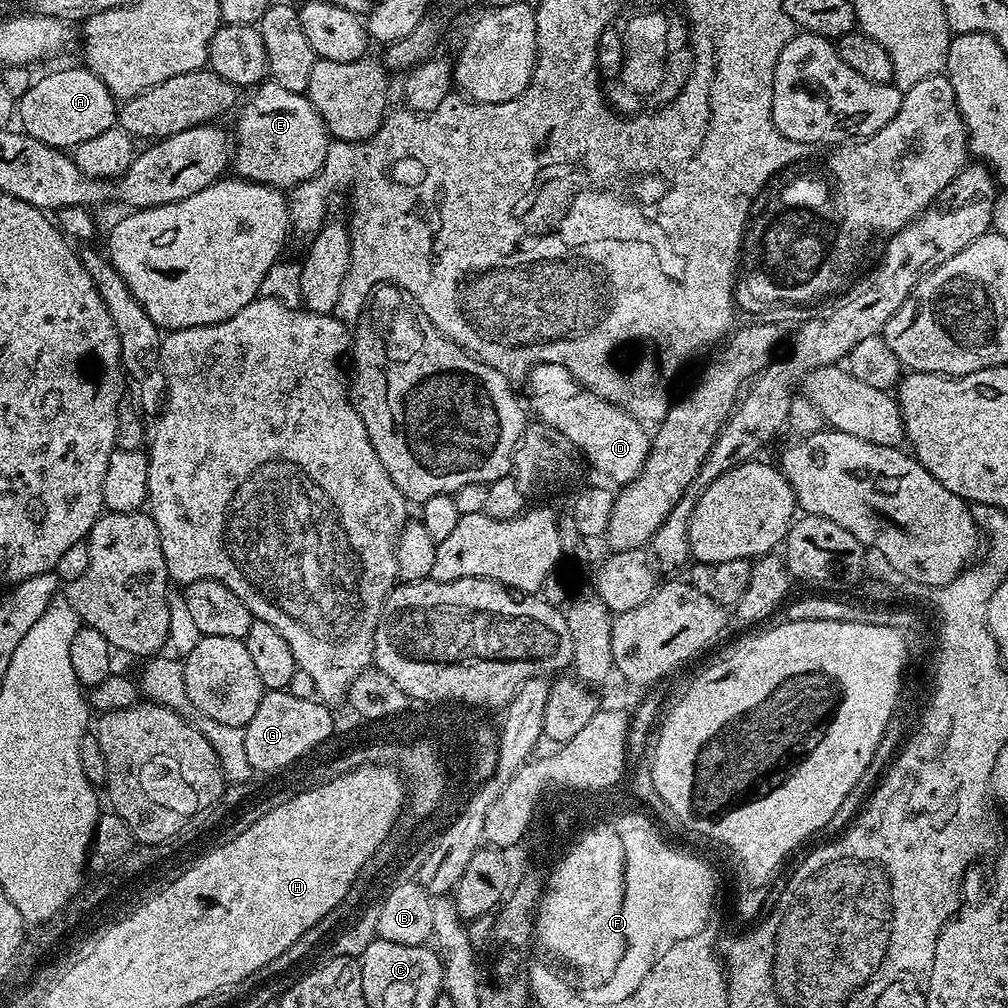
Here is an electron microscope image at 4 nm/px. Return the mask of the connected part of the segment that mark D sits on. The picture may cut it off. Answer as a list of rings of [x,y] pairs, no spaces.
[[[538,364],[528,376],[528,396],[541,421],[570,438],[583,459],[593,464],[616,486],[628,484],[642,470],[648,457],[649,433],[625,410],[594,394],[561,364]]]

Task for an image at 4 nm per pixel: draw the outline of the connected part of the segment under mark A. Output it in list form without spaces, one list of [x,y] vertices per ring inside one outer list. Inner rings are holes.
[[[86,66],[79,67],[64,68],[46,74],[26,89],[21,98],[19,95],[16,116],[18,120],[20,118],[19,125],[28,136],[46,142],[52,148],[68,150],[86,142],[87,139],[94,138],[97,134],[102,134],[103,130],[115,127],[118,111],[115,97],[110,94],[109,88],[97,75],[94,75]]]

